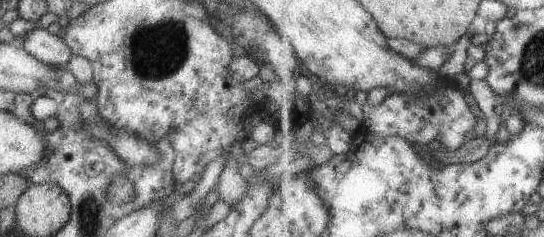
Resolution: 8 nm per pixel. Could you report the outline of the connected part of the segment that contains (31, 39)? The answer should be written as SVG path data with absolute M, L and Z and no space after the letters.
M46 29L28 31L23 38L22 46L26 52L45 64L66 67L72 59L70 47L58 35L51 34Z

